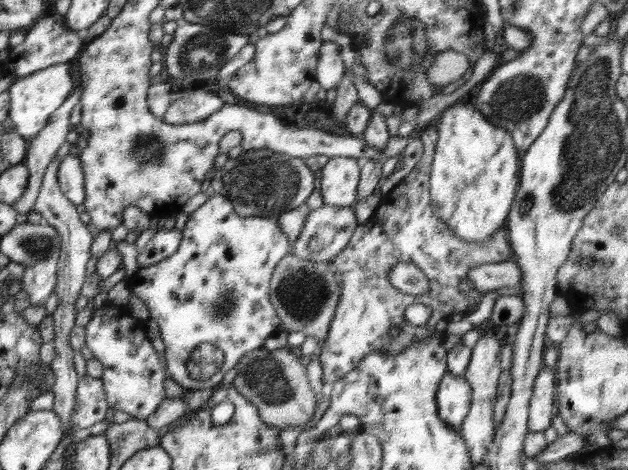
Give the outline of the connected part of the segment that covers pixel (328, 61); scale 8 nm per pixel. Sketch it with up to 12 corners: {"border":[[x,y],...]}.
{"border":[[324,42],[316,65],[321,88],[337,88],[345,75],[341,49]]}

